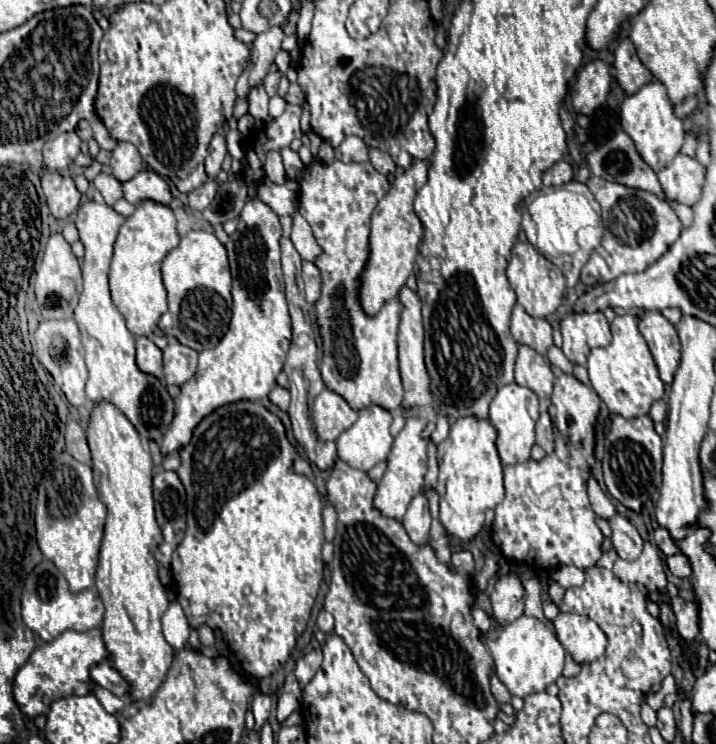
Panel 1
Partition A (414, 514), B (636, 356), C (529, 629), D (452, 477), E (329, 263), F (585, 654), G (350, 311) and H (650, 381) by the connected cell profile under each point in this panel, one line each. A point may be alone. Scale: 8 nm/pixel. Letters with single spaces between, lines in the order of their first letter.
A
B H
C
D
E G
F

